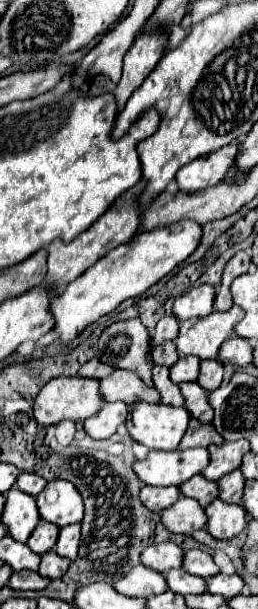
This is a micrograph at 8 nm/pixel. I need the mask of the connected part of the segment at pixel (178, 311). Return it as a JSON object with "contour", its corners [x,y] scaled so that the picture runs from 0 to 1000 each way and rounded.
{"contour":[[[810,466],[756,470],[725,483],[678,489],[671,496],[671,519],[686,525],[733,525],[733,522],[779,522],[826,512],[826,489],[833,476]]]}

